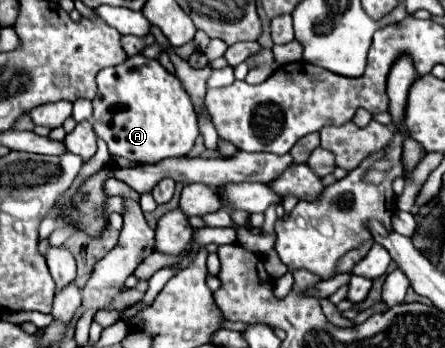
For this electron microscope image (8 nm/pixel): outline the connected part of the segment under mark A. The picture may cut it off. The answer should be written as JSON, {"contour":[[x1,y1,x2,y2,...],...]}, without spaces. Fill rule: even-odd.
{"contour":[[143,54,99,72,97,96,93,100,93,130,101,140,105,140,111,158,127,158,137,164,157,164,165,158,183,158,191,152,199,136,197,114,177,76,169,74,157,60]]}

